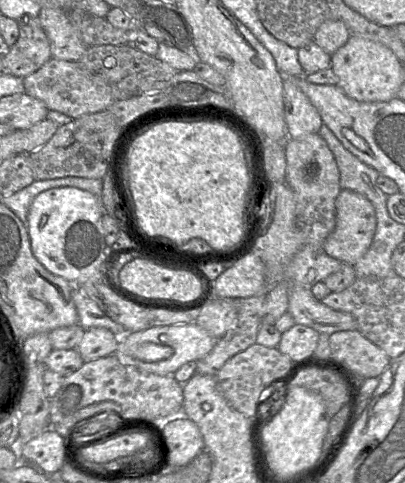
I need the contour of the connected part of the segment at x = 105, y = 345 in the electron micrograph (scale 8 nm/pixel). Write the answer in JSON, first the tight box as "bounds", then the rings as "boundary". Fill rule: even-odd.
{"bounds":[76,328,119,362],"boundary":[[[106,328],[85,329],[82,340],[76,347],[84,362],[113,355],[119,344],[119,336]]]}

